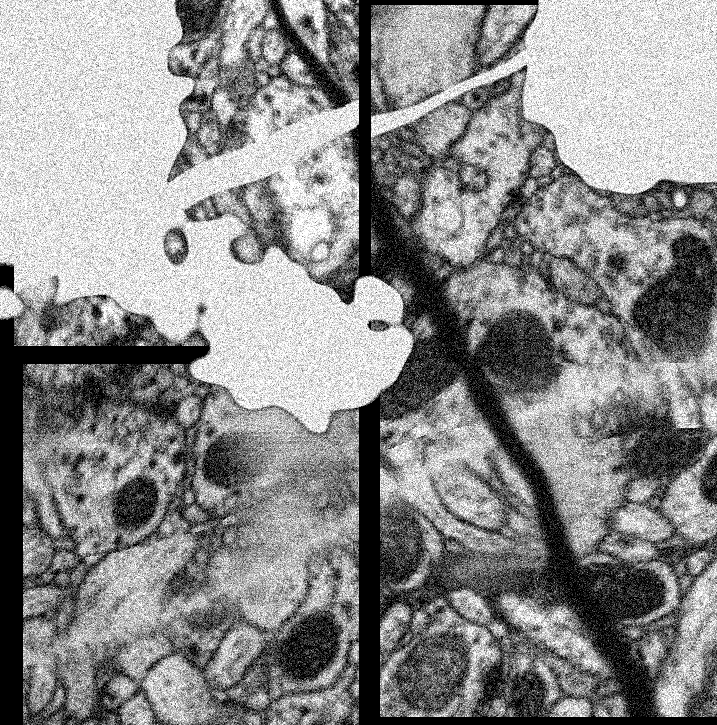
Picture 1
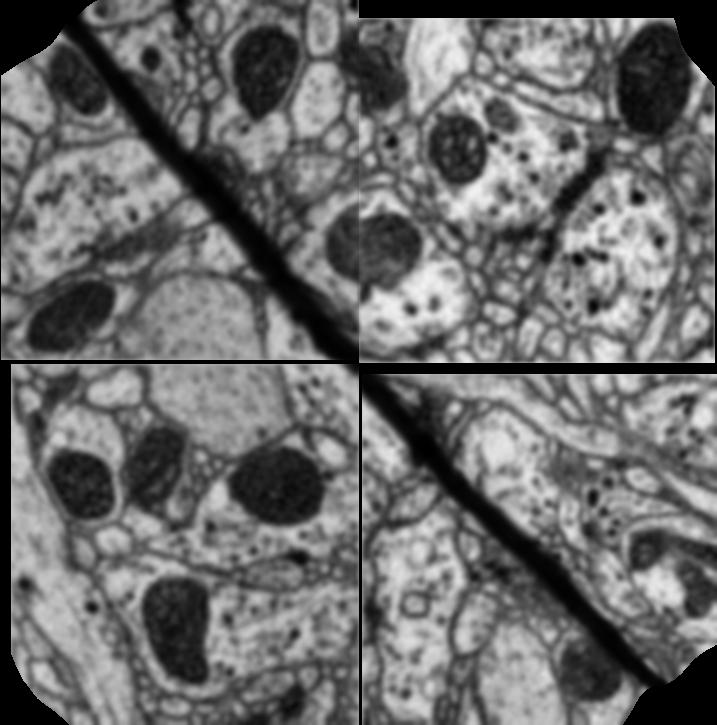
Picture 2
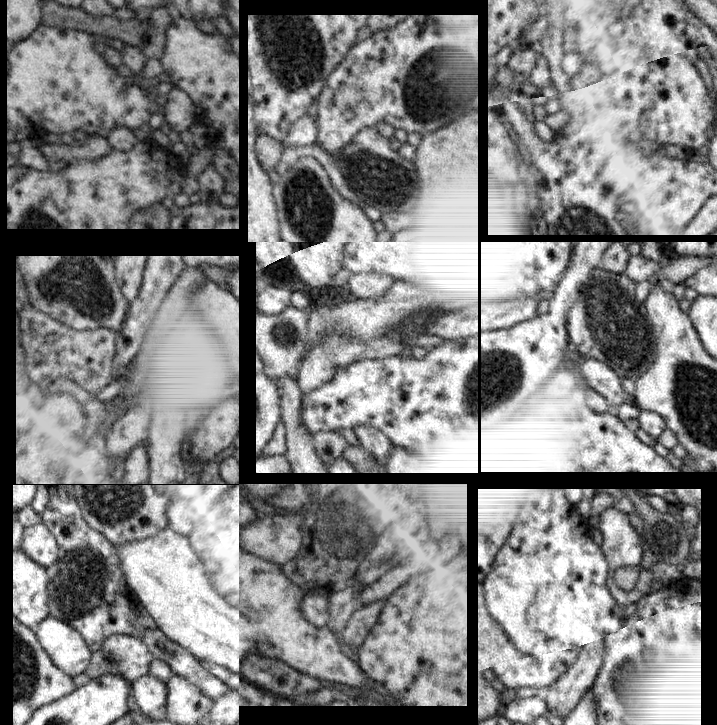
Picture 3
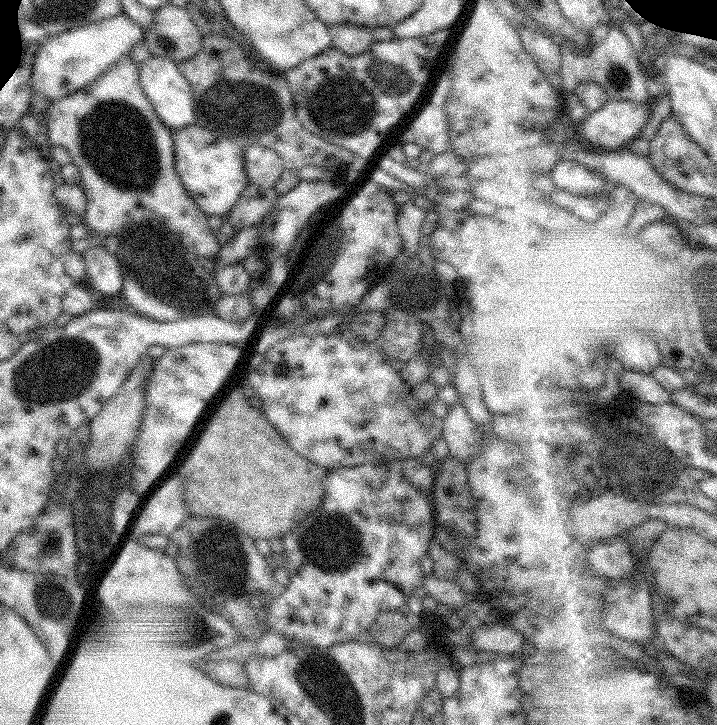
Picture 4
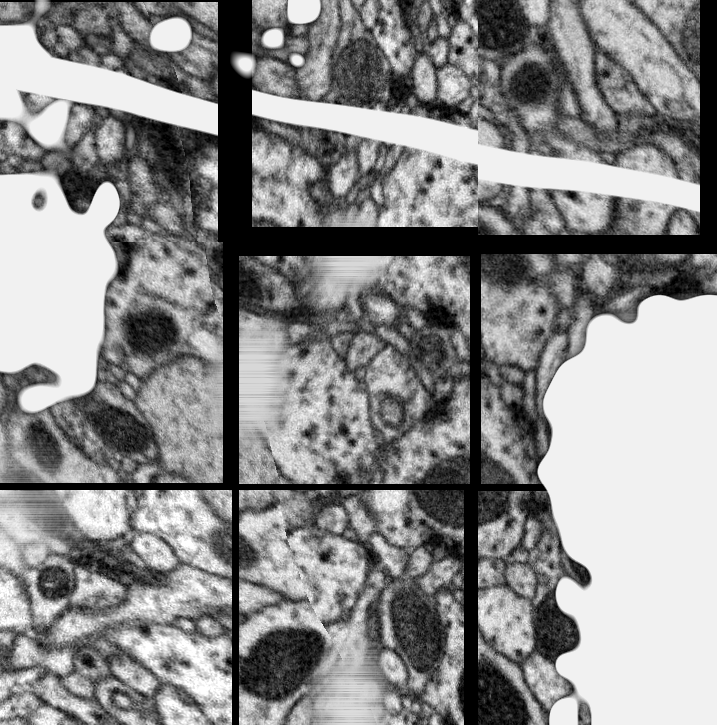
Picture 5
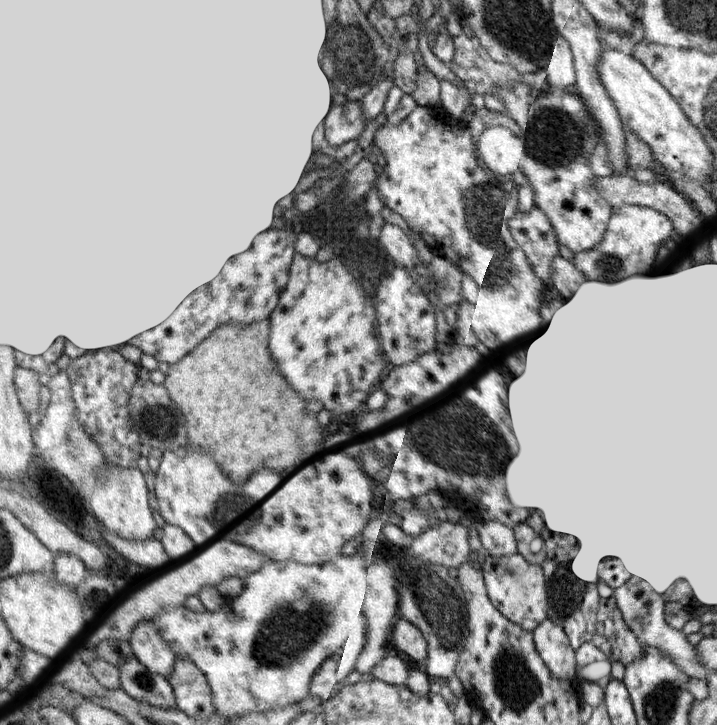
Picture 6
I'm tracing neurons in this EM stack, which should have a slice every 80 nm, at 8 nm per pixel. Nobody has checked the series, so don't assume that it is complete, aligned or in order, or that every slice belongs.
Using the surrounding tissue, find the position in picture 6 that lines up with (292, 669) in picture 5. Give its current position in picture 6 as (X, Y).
(302, 634)

